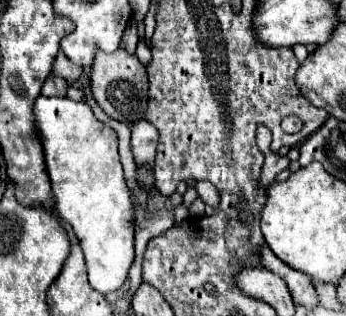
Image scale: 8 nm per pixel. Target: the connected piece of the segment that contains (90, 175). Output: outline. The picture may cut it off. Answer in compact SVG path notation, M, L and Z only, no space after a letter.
M38 97L34 105L38 135L44 145L44 157L48 167L48 177L52 181L52 191L56 197L58 215L68 221L80 241L80 247L88 265L90 285L100 293L118 291L128 271L134 263L134 225L132 225L132 199L124 181L120 157L118 157L118 137L116 131L98 121L86 103L76 103L68 97Z

